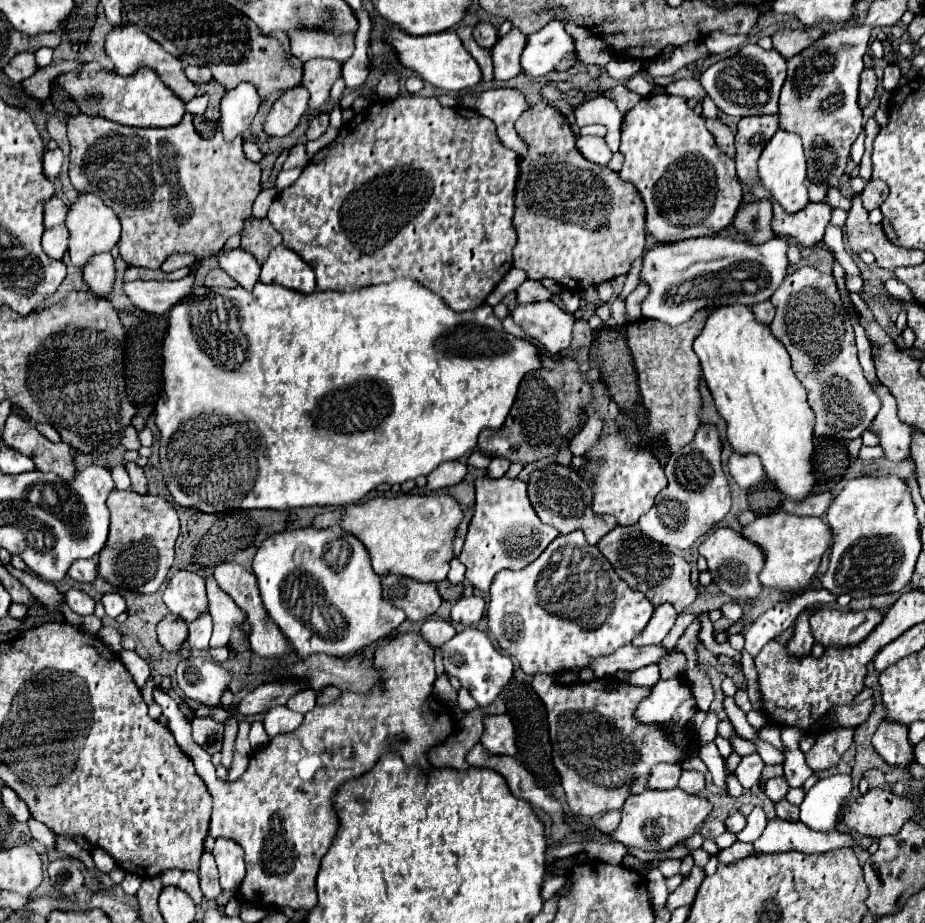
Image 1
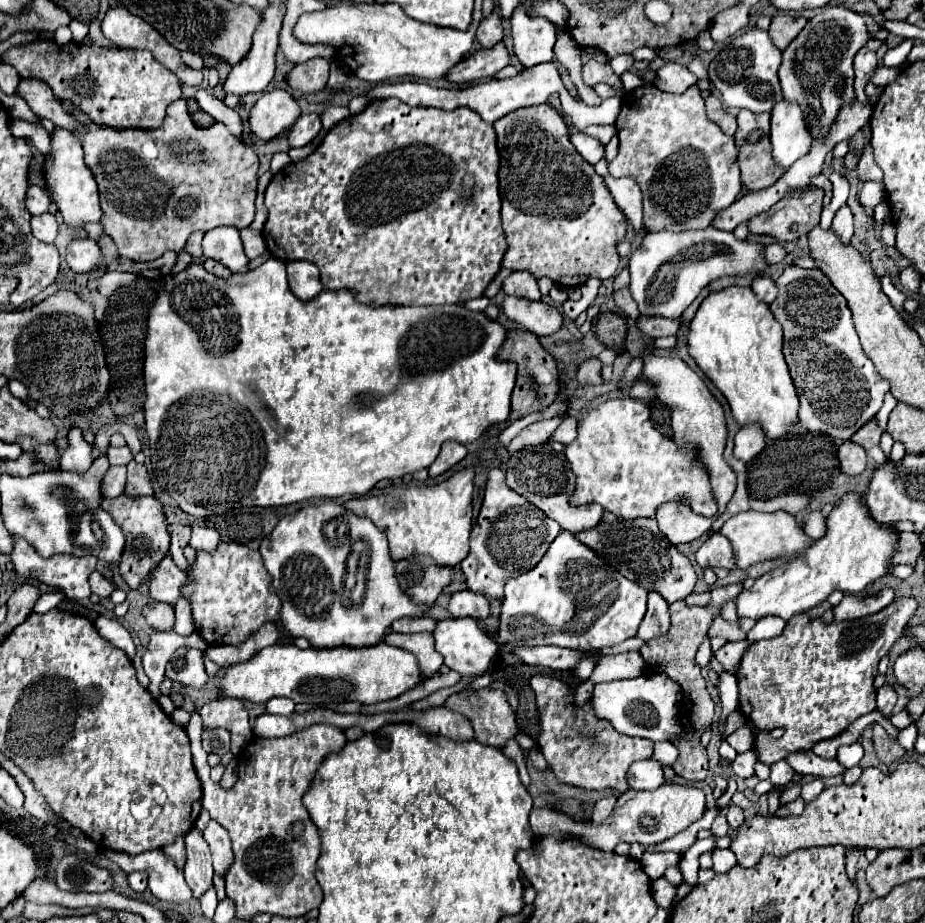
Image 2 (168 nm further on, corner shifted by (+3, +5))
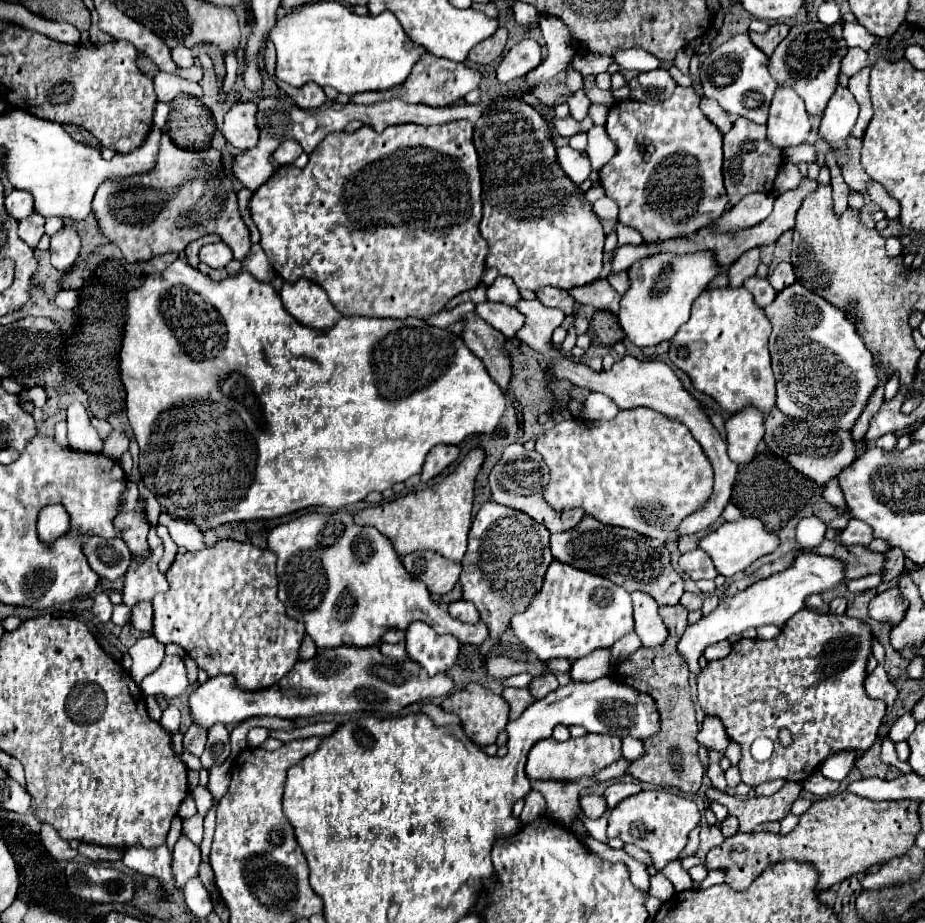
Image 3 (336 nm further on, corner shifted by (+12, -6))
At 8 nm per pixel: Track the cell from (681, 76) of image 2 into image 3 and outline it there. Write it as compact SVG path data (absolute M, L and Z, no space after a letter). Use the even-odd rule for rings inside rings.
M652 70L652 72L640 72L636 78L632 78L630 82L632 88L632 98L646 102L646 104L656 104L656 102L664 102L672 96L676 82L670 76L668 70Z

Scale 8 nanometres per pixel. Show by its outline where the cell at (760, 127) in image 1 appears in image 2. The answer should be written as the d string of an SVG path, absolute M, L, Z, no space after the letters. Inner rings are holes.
M741 109L737 115L737 133L735 133L735 145L737 145L737 165L741 169L741 183L749 191L759 191L763 187L773 185L781 175L781 167L773 163L771 147L769 147L769 113L751 113L747 109Z

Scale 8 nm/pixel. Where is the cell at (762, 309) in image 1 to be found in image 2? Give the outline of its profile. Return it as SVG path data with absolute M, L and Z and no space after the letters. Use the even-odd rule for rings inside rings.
M757 275L751 283L751 289L765 303L773 303L773 299L777 297L777 285L769 275Z

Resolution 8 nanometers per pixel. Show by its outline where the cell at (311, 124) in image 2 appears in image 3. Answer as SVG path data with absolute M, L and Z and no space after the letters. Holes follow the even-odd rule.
M284 140L284 142L276 148L276 152L274 152L272 156L274 156L274 160L276 160L280 166L284 166L284 164L292 164L302 152L304 152L304 150L302 150L302 146L300 146L298 140Z

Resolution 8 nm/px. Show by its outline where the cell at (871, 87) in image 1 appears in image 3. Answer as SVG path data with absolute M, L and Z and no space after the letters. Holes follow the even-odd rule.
M850 48L848 54L844 56L844 62L842 62L842 72L852 78L854 74L858 74L862 68L866 68L870 62L868 62L868 52L860 50L860 48Z

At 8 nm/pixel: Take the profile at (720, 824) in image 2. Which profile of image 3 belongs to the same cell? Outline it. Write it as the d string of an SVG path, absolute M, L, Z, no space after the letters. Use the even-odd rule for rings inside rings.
M702 826L702 830L700 830L700 848L698 848L696 856L708 854L708 850L718 846L720 842L724 842L724 836L722 836L718 826Z

